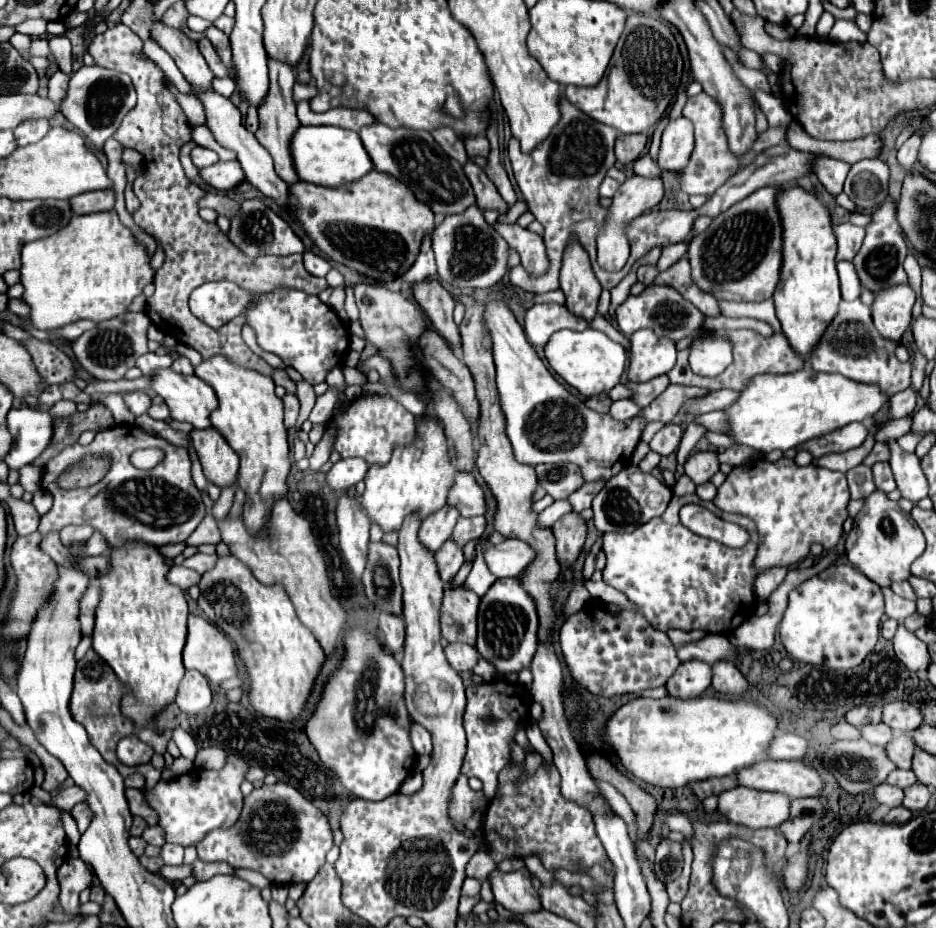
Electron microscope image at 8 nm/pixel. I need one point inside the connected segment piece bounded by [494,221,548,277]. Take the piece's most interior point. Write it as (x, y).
(530, 247)

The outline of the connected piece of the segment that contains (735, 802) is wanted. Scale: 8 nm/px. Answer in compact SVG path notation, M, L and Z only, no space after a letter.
M734 787L718 795L718 809L728 821L750 829L778 827L790 817L790 797L748 787Z

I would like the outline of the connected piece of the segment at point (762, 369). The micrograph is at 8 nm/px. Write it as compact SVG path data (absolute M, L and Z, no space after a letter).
M736 329L736 331L724 331L732 343L734 343L734 363L728 365L728 369L724 373L720 373L718 377L706 379L702 375L692 373L692 369L688 367L688 349L678 353L678 365L674 365L674 369L668 373L672 383L680 383L680 385L698 385L698 387L708 387L710 391L716 389L736 389L742 391L748 385L748 379L762 375L762 373L794 373L804 369L806 363L800 363L800 359L796 359L792 347L788 347L788 339L784 339L784 335L772 335L772 337L762 337L760 333L752 331L752 329Z

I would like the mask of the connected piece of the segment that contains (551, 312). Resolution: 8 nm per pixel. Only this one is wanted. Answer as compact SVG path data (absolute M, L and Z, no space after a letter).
M536 303L528 309L524 319L524 329L528 335L528 341L532 345L546 345L550 335L560 329L572 329L572 331L584 331L588 327L586 319L580 319L572 315L566 305Z

